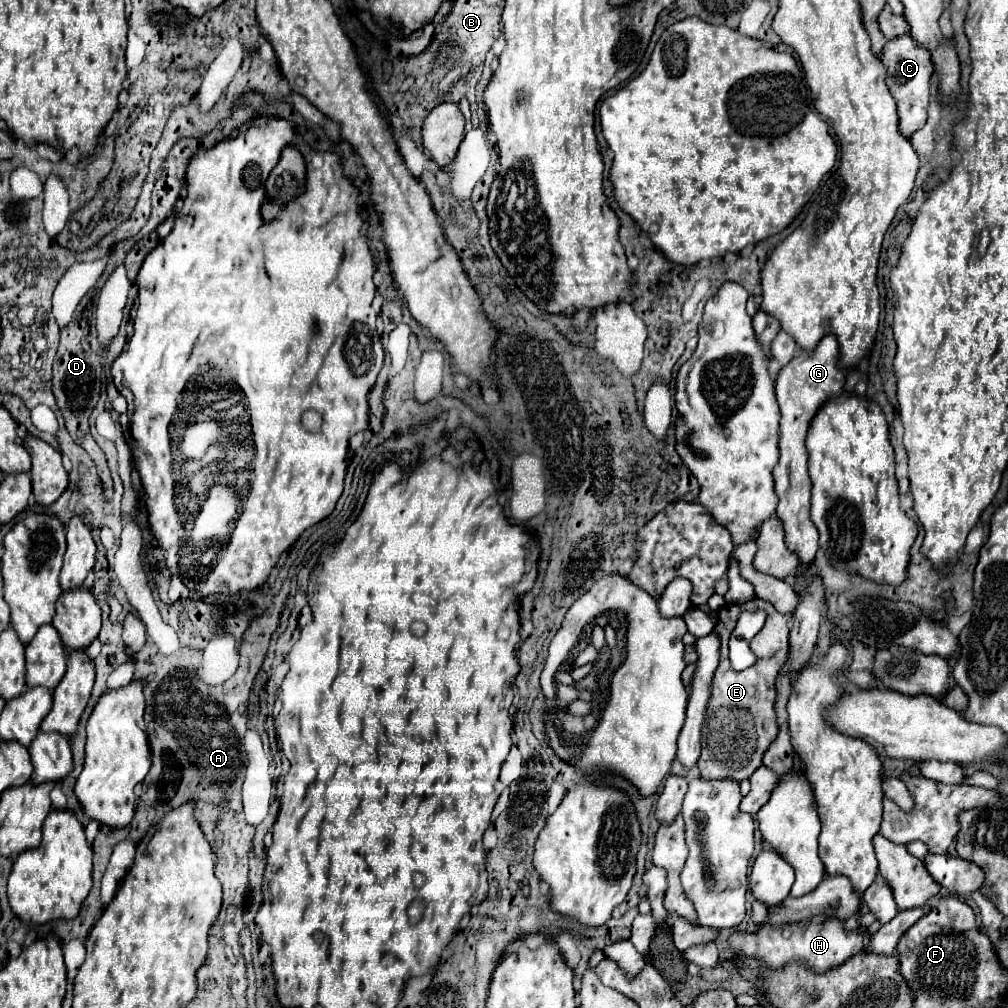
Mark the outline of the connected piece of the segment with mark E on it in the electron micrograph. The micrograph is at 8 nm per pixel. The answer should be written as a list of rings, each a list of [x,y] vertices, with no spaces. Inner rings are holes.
[[[754,598],[746,604],[724,604],[718,612],[718,634],[720,634],[720,664],[712,682],[712,698],[706,710],[706,722],[702,730],[702,756],[698,760],[702,778],[732,778],[736,782],[750,778],[756,766],[762,764],[762,756],[778,734],[774,700],[774,680],[788,660],[788,634],[792,626],[790,614],[780,614],[770,602]],[[744,610],[766,610],[768,612],[768,644],[764,644],[764,664],[754,664],[742,672],[732,670],[728,662],[728,640],[736,626],[738,614]]]

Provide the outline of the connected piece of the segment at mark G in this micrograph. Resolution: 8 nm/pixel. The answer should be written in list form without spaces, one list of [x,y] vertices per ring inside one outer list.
[[[834,334],[824,336],[814,350],[802,350],[794,356],[776,378],[776,398],[780,404],[780,460],[774,466],[774,490],[778,494],[776,514],[786,530],[786,544],[790,550],[796,550],[800,564],[808,566],[818,552],[818,530],[810,520],[810,490],[812,482],[808,476],[808,452],[804,446],[806,430],[816,414],[816,410],[830,398],[842,392],[846,380],[846,370],[840,366],[840,348]]]

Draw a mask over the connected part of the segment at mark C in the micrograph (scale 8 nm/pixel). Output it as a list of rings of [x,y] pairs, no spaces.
[[[904,34],[900,38],[890,40],[882,50],[884,66],[888,68],[888,88],[898,104],[898,116],[900,116],[900,132],[910,138],[916,130],[920,130],[928,120],[928,104],[930,104],[930,56],[916,46],[910,34]]]

